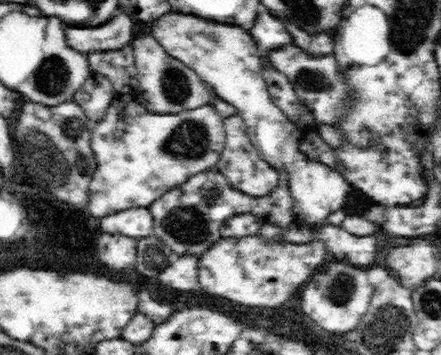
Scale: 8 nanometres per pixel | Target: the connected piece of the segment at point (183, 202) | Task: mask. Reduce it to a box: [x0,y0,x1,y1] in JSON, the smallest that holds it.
[146,170,291,257]

